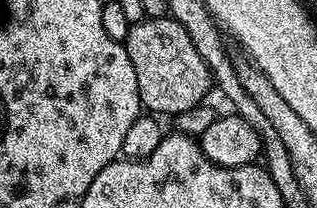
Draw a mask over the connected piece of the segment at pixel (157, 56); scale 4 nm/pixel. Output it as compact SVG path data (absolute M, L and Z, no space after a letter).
M170 16L148 17L137 24L130 25L128 36L123 43L128 58L135 67L141 105L148 113L156 116L167 114L166 117L171 118L206 101L205 96L214 87L213 75L210 74L210 68L200 57L190 34L182 23Z

